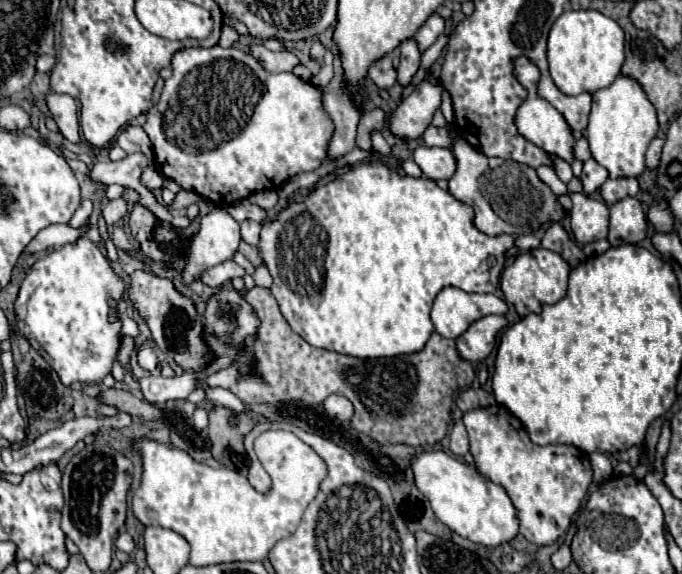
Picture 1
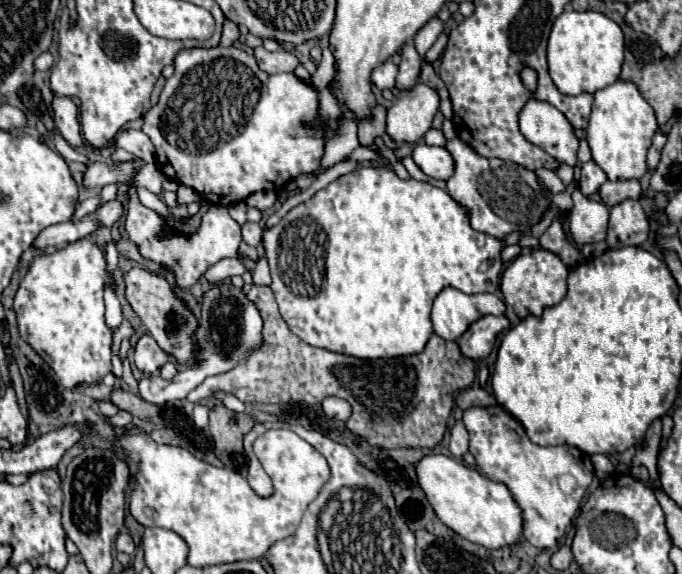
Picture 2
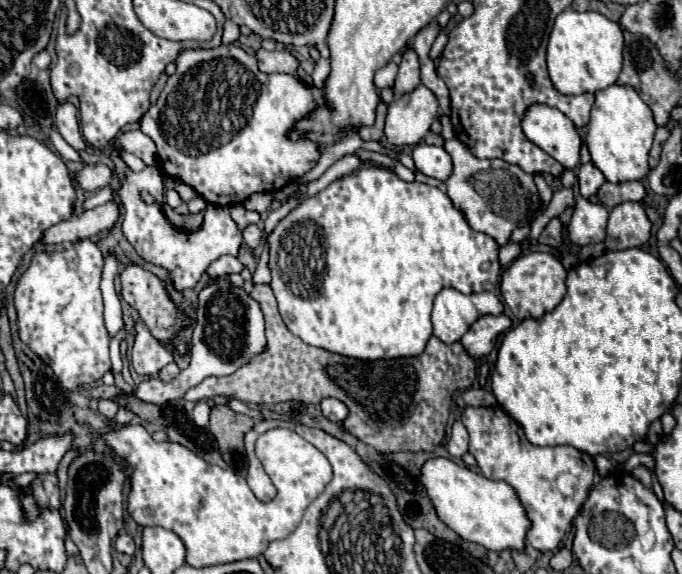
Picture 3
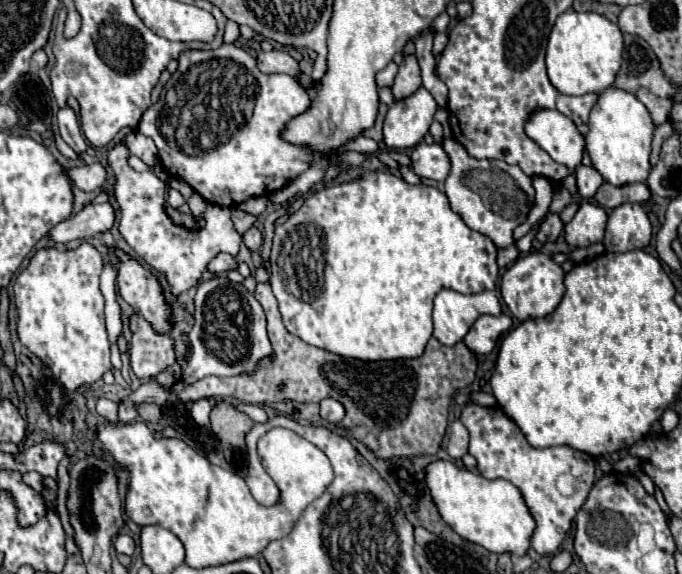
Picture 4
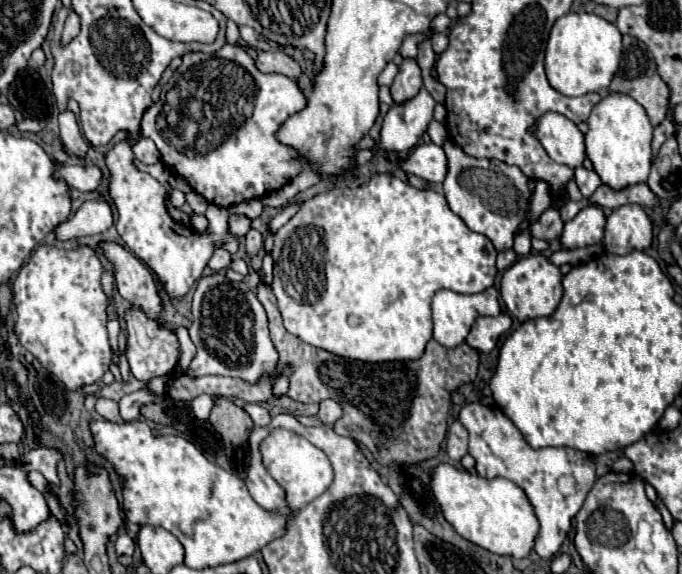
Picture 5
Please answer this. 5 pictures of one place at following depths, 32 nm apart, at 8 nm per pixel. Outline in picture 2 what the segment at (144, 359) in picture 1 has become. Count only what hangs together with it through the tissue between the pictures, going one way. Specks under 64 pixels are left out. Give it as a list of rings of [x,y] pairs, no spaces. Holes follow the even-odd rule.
[[[146,334],[138,340],[138,344],[134,348],[134,358],[136,358],[138,370],[142,370],[146,374],[160,370],[168,362],[166,352],[160,350],[160,346],[156,344],[156,340],[150,334]]]

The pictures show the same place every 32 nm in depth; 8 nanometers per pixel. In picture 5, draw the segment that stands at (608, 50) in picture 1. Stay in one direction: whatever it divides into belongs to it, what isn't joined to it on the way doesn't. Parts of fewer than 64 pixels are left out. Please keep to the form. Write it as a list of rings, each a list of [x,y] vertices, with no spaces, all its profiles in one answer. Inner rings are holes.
[[[568,12],[560,16],[550,32],[546,46],[546,76],[552,88],[564,96],[582,96],[606,90],[616,74],[622,54],[622,34],[616,24],[596,14]]]

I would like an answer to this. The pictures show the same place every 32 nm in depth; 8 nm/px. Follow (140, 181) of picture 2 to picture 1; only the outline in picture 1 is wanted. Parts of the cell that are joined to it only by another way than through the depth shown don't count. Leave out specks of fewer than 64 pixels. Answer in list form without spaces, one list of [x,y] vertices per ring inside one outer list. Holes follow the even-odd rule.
[[[150,166],[150,168],[144,170],[144,174],[142,174],[142,184],[144,184],[146,188],[158,190],[158,188],[162,186],[162,182],[164,182],[164,176],[156,170],[156,166]]]

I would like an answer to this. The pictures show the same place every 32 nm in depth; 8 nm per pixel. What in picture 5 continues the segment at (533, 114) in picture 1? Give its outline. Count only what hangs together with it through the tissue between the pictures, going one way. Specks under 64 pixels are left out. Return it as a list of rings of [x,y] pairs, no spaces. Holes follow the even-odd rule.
[[[544,112],[534,120],[532,134],[538,138],[538,142],[554,162],[566,164],[568,168],[582,166],[584,134],[566,116],[558,112]]]

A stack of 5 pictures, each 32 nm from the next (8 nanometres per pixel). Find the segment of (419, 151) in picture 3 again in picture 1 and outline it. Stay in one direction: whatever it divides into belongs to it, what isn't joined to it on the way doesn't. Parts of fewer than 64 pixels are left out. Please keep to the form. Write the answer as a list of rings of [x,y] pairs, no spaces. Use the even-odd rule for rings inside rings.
[[[420,146],[414,152],[414,162],[420,166],[422,174],[432,180],[450,180],[452,174],[456,172],[454,152],[446,148]]]

